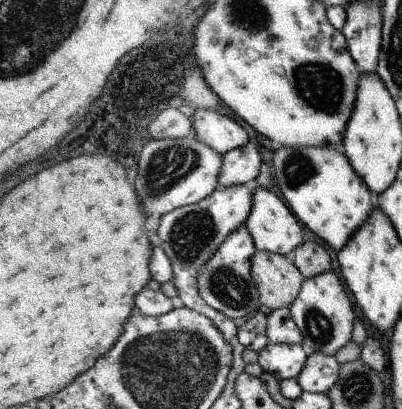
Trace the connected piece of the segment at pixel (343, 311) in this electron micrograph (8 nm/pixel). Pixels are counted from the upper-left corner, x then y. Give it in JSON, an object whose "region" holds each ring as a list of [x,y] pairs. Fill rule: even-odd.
{"region":[[[328,269],[316,277],[310,277],[303,281],[299,296],[289,307],[295,319],[296,325],[303,333],[304,341],[301,345],[309,353],[324,353],[324,355],[336,355],[338,349],[342,349],[352,339],[352,329],[355,329],[354,309],[352,303],[338,281],[338,277]]]}

